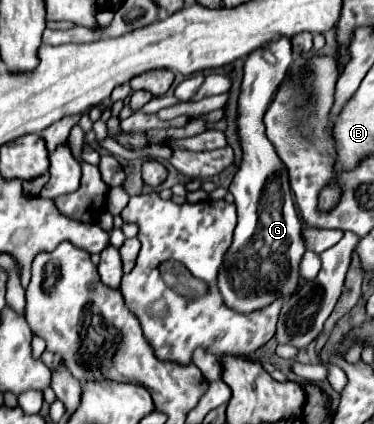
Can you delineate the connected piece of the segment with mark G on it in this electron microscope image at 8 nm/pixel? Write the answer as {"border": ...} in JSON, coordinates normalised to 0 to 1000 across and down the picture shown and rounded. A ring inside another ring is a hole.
{"border":[[[738,90],[733,99],[717,99],[711,108],[679,118],[652,151],[636,274],[636,316],[652,377],[615,434],[615,453],[626,458],[626,481],[636,491],[636,533],[615,585],[604,590],[594,637],[583,642],[583,684],[610,726],[658,741],[717,722],[738,703],[765,703],[791,684],[802,660],[802,618],[818,594],[807,519],[775,458],[765,392],[743,373],[727,335],[711,325],[701,288],[775,151],[775,90]]]}

